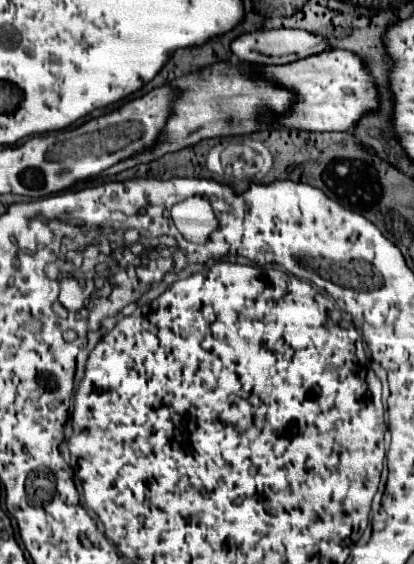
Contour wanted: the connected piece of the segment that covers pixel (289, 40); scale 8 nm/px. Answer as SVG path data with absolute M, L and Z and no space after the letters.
M276 28L276 30L254 30L248 34L242 34L230 42L230 48L236 58L252 64L288 64L300 58L308 58L320 52L332 50L332 44L324 36L312 34L308 30L300 28Z

